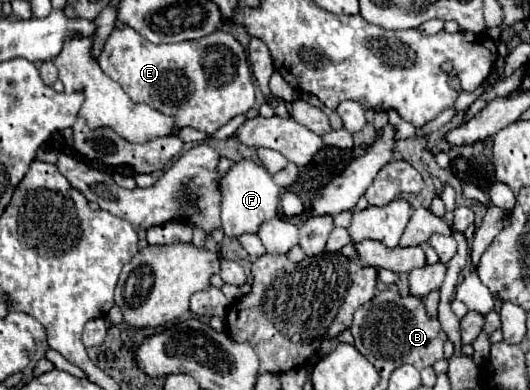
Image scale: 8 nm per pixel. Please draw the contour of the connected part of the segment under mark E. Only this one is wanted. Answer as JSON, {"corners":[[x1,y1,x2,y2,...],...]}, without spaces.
{"corners":[[131,27,113,29,113,33,105,41,103,51,99,55,99,65,113,81,117,81,125,89,125,93,133,101,149,103,151,107,169,111,169,115,177,115,179,129,195,127,205,133,215,133,235,115,247,113,247,109,251,109,255,103,255,87,251,83,251,71,245,59,245,51,237,39,233,39,229,33,221,29,213,31,207,37,201,37,199,41,161,43,161,45,149,43,145,37,141,37]]}

